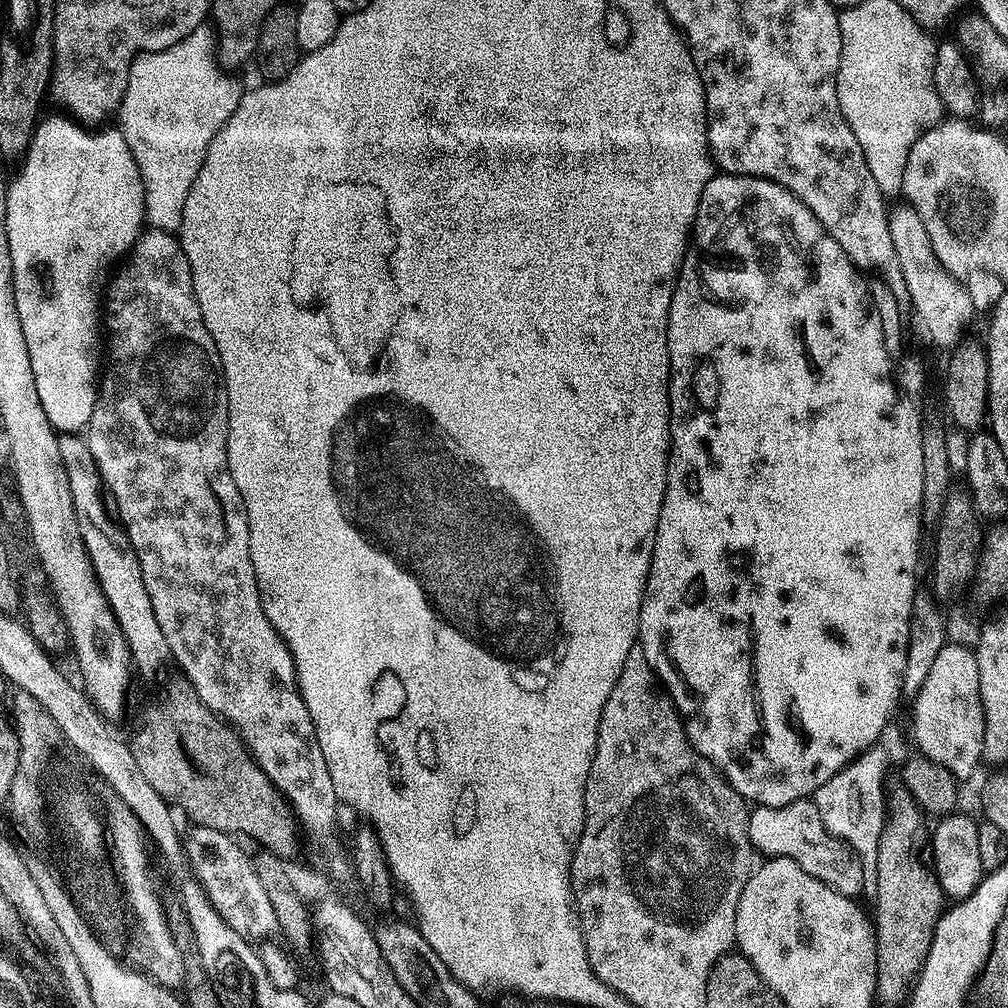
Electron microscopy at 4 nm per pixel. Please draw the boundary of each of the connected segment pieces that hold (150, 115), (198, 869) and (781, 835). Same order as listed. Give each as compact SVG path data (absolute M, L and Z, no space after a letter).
M202 26L194 30L182 42L166 50L145 52L136 57L130 66L128 85L120 99L118 109L118 127L123 132L144 183L144 211L149 225L160 230L179 229L182 222L182 206L186 206L186 194L202 170L202 162L210 150L210 140L224 123L238 110L242 87L235 80L235 75L221 70L214 51L214 32L211 27Z
M195 825L186 838L189 851L204 850L193 857L194 871L201 879L201 884L208 891L215 909L222 915L232 930L253 944L274 936L281 935L279 920L274 913L274 906L268 898L268 892L262 887L255 872L251 857L240 848L239 844L227 832L212 830L210 827Z
M812 798L795 800L777 808L753 807L748 814L748 833L752 847L761 857L781 856L790 858L806 870L818 882L826 882L834 891L843 896L859 897L864 888L864 870L859 857L843 841L827 832Z

